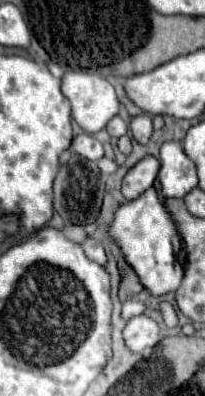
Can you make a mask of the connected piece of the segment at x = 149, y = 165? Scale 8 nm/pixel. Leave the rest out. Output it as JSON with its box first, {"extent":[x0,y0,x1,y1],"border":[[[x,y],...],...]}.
{"extent":[123,156,159,200],"border":[[[145,156],[141,162],[137,162],[127,176],[123,178],[123,196],[127,200],[135,200],[137,196],[141,196],[145,190],[149,190],[159,174],[159,160],[155,156]]]}

